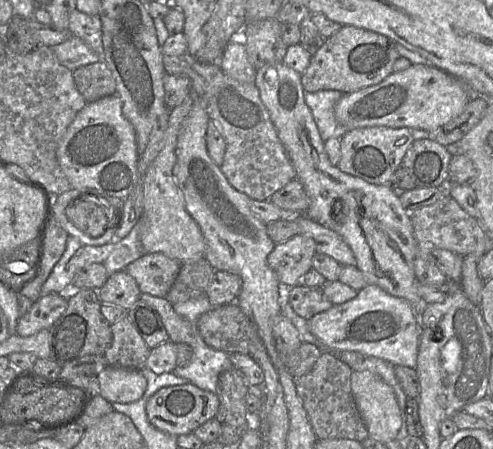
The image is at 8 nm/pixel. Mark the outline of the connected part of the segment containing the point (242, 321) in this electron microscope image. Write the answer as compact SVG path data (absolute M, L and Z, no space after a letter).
M237 302L213 307L195 326L209 347L228 354L249 355L251 346L262 341L257 326Z

